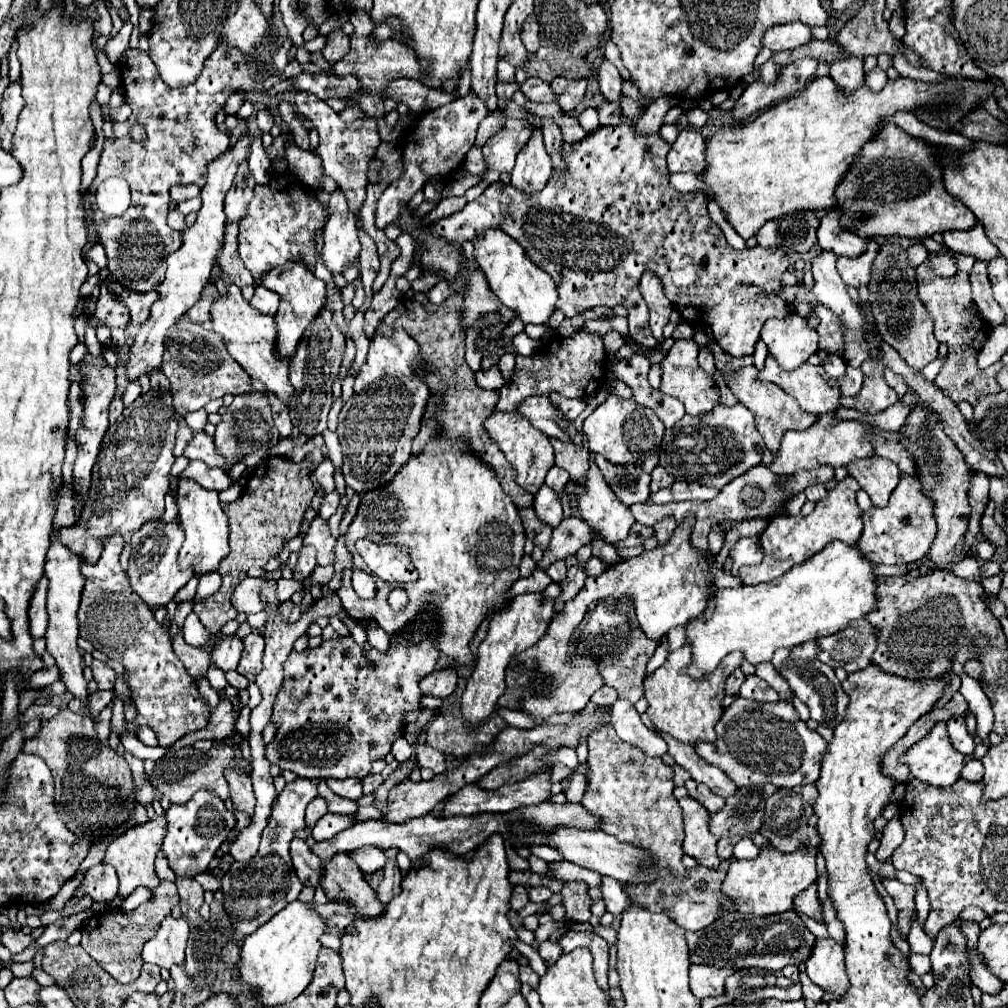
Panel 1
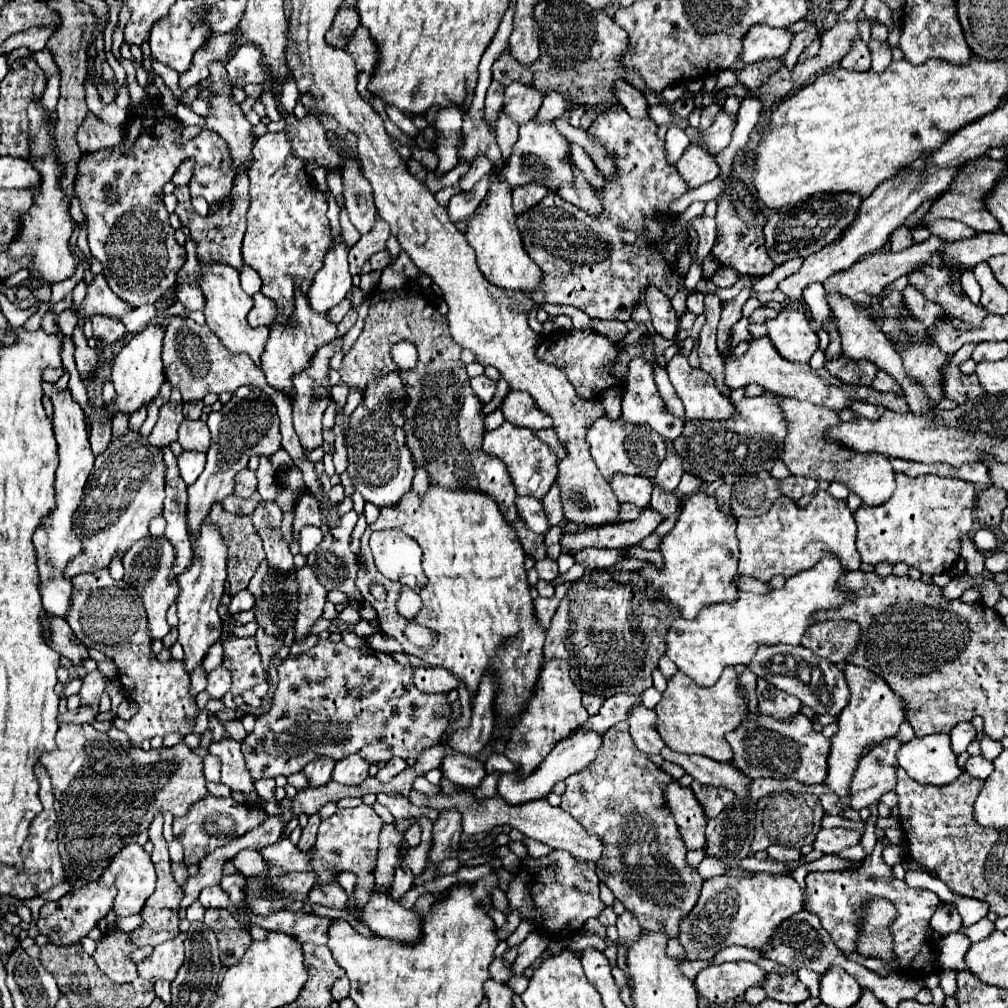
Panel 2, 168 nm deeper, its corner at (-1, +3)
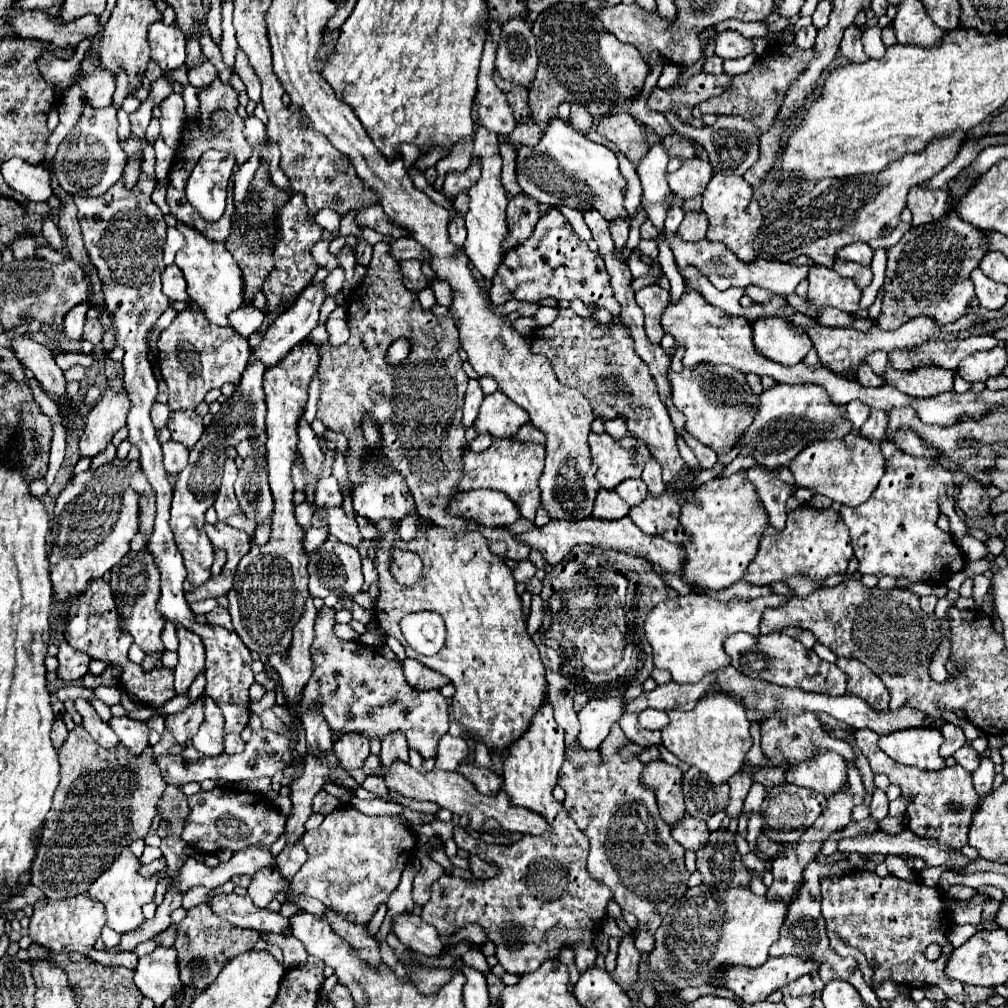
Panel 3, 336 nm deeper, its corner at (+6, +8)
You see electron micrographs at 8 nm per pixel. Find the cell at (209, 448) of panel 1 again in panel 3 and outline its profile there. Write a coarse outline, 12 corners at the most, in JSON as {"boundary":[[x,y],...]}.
{"boundary":[[173,411],[171,439],[189,449],[203,435],[195,411]]}

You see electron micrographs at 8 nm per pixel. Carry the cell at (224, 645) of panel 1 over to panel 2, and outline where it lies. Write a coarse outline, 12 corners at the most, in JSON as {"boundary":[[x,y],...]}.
{"boundary":[[224,668],[208,674],[206,692],[222,700],[230,678]]}

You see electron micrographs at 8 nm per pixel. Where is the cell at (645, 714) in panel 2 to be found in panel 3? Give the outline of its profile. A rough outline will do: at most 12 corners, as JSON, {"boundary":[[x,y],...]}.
{"boundary":[[643,709],[639,725],[647,731],[663,729],[669,723],[665,711]]}

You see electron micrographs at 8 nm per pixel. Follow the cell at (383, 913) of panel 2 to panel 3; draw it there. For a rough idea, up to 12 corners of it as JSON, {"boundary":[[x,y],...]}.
{"boundary":[[415,913],[391,919],[391,931],[421,955],[439,955],[437,929]]}

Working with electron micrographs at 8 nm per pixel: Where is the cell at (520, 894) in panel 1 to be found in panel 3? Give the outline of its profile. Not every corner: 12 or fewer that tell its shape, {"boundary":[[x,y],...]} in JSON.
{"boundary":[[471,855],[471,873],[477,879],[499,875],[497,865],[485,863]]}

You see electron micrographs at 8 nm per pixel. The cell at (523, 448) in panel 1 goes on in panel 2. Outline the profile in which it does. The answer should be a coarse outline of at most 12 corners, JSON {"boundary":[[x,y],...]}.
{"boundary":[[504,422],[482,448],[506,464],[518,496],[542,500],[558,458],[532,430]]}

